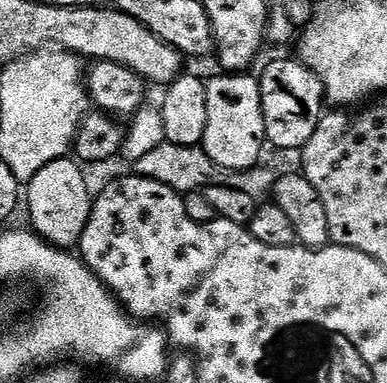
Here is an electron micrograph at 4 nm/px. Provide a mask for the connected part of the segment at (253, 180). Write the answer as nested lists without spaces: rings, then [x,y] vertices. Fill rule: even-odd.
[[[161,144],[156,146],[149,154],[144,154],[144,158],[133,161],[133,171],[139,176],[147,176],[156,182],[164,182],[173,192],[185,194],[205,190],[212,186],[232,186],[232,190],[244,190],[244,194],[252,194],[256,198],[266,198],[274,191],[276,172],[265,166],[249,168],[243,172],[236,170],[224,170],[208,158],[205,150],[199,146],[176,146],[175,144]]]

